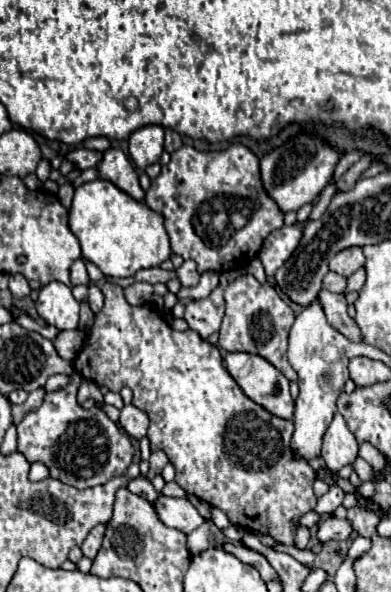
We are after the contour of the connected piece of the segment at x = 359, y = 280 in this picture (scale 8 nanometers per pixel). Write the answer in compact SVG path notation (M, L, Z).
M360 268L360 270L356 270L350 278L348 278L348 292L352 292L352 290L362 290L362 286L364 286L364 278L366 278L366 270L364 268Z

